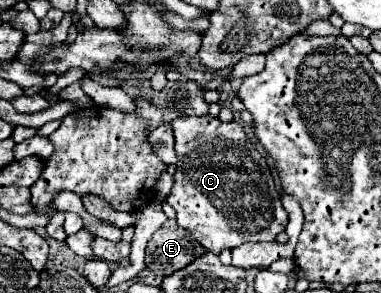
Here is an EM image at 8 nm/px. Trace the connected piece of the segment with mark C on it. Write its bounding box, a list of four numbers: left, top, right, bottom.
[167,115,287,255]

